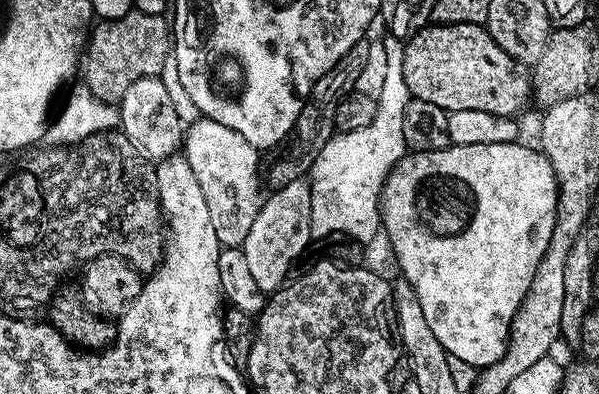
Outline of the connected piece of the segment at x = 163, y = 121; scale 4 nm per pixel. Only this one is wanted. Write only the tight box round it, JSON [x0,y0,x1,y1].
[117,77,185,161]

